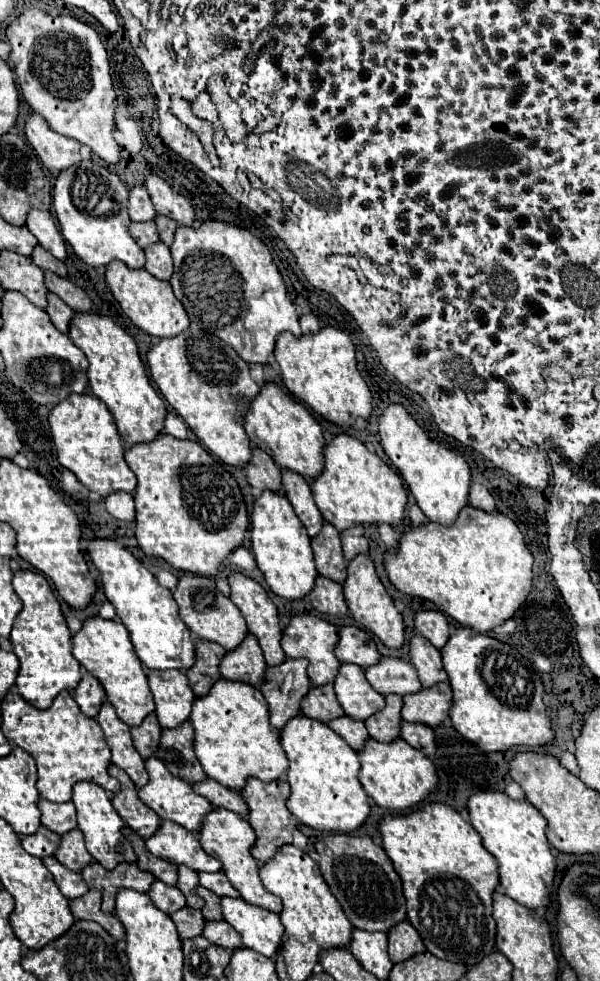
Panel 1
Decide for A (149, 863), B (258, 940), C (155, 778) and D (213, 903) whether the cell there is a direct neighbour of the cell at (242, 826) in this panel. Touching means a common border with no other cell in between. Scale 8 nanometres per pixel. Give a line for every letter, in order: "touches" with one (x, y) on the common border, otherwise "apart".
A: apart
B: touches (258, 906)
C: touches (203, 817)
D: apart

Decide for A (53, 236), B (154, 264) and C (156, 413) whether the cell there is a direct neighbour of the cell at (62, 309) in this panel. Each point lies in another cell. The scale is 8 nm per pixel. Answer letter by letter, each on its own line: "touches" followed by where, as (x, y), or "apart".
A: apart
B: apart
C: touches (69, 322)

